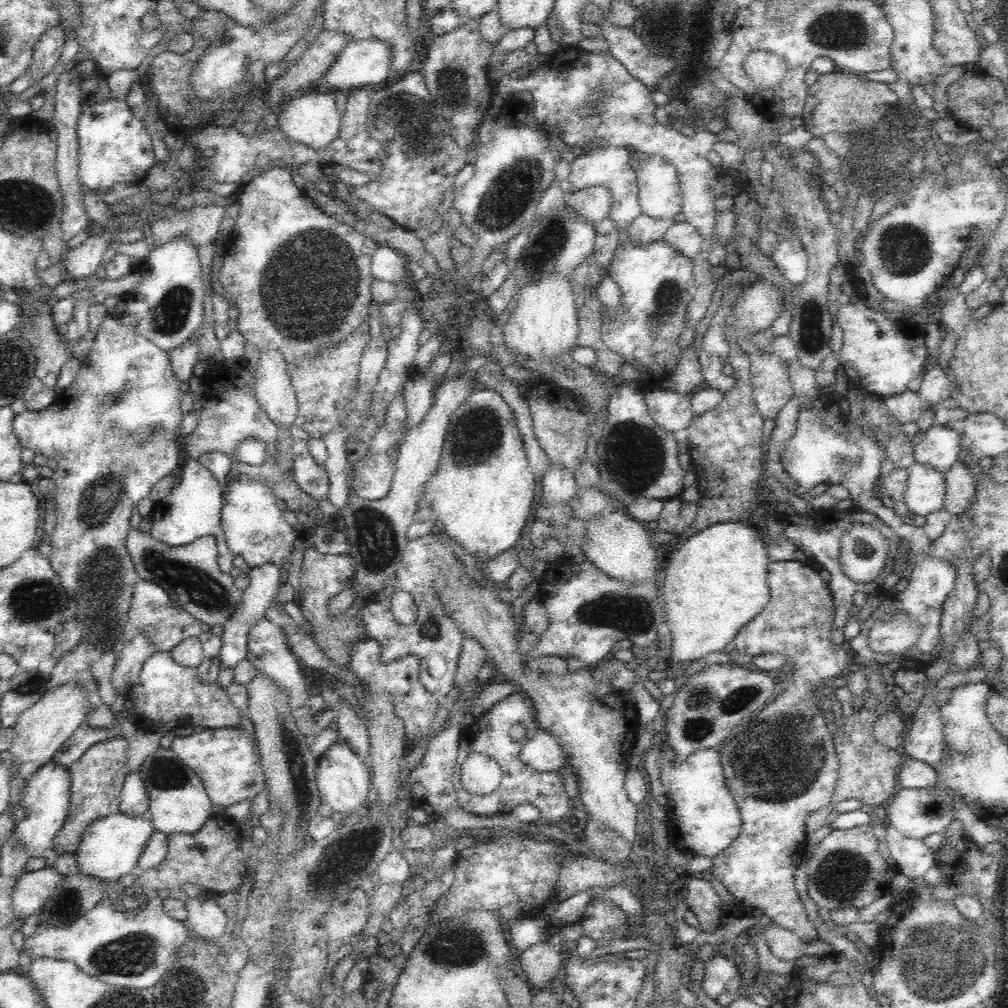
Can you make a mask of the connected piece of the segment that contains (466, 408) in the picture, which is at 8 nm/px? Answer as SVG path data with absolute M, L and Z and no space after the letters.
M477 385L472 396L452 414L438 466L424 488L424 500L431 508L431 518L444 524L442 536L457 542L482 565L513 547L522 536L536 494L536 478L528 464L512 409L498 391Z

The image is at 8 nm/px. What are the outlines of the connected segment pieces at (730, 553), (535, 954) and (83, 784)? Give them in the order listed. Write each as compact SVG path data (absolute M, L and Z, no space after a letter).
M720 522L680 541L681 549L666 558L666 580L661 588L665 623L672 635L670 660L676 662L700 660L722 650L766 606L770 596L767 584L770 559L759 527L747 522Z
M538 942L524 950L520 962L530 986L544 989L556 978L556 973L562 966L562 957L548 942Z
M112 735L102 742L97 742L92 745L76 762L73 762L69 767L70 771L70 806L66 815L62 828L56 833L52 839L51 847L54 848L57 855L60 854L75 854L80 844L81 836L84 830L88 828L95 820L108 816L119 811L121 801L121 788L124 781L127 779L127 742L123 738L118 738Z

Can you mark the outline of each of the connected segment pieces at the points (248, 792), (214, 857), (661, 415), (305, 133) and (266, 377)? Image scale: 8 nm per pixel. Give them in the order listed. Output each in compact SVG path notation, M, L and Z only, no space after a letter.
M198 729L192 736L176 736L171 749L184 764L196 771L212 804L221 808L228 808L245 798L253 799L266 786L266 776L259 761L256 743L244 729Z
M210 816L203 827L192 835L188 833L168 835L166 858L156 868L145 870L132 886L147 895L150 894L150 890L182 888L182 884L189 882L199 885L204 890L238 892L240 899L247 887L242 884L242 874L250 873L246 867L247 856L240 848L240 843L238 840L232 840L232 830L230 832L214 830L214 820Z
M655 389L645 396L648 412L654 422L665 431L673 432L688 428L694 418L690 400L692 392L679 394L666 389Z
M301 94L293 98L279 112L278 119L282 133L292 142L316 151L325 150L341 130L342 116L338 114L334 94Z
M278 349L259 352L255 369L255 395L268 417L277 425L292 426L297 415L297 398L288 363Z

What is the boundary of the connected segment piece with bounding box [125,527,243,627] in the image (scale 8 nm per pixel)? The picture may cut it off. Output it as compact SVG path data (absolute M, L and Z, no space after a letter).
M131 527L125 545L140 578L159 585L171 597L172 603L210 627L226 624L242 600L243 590L233 584L229 572L219 568L214 536L200 536L186 546L170 546L138 527Z

